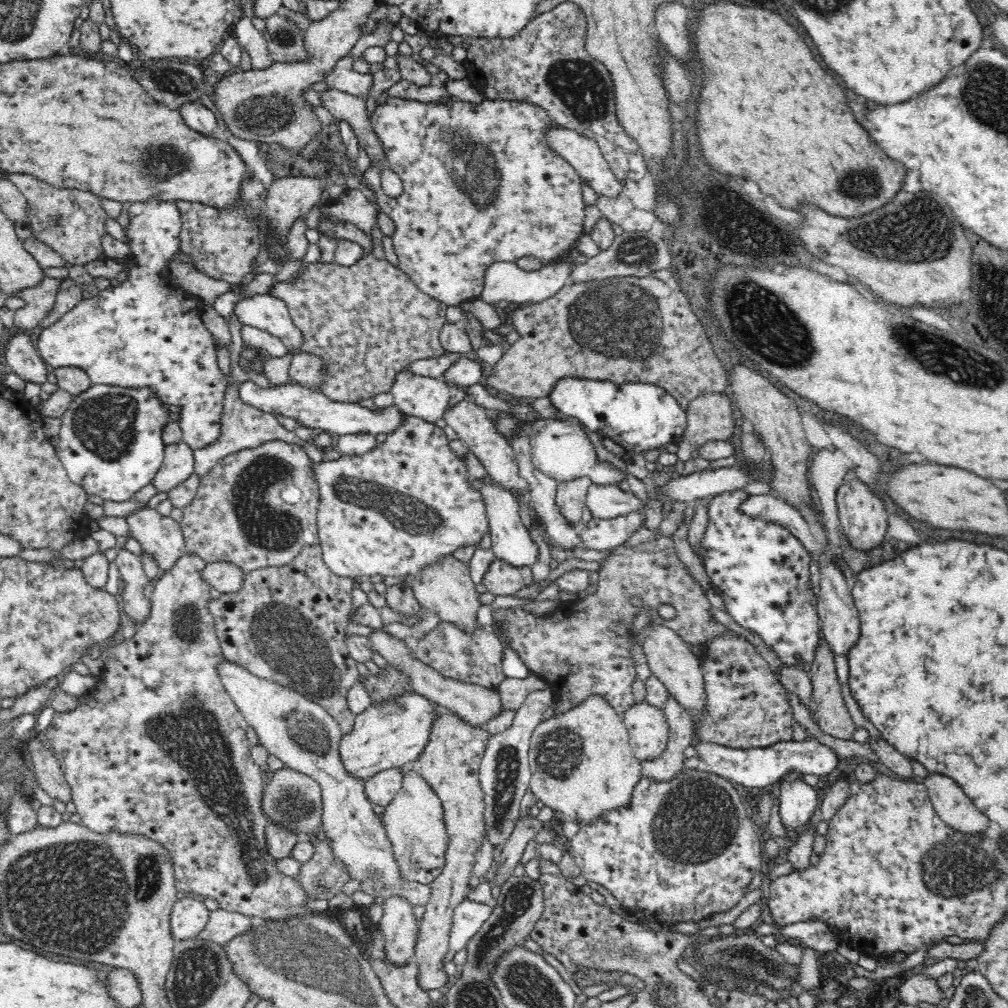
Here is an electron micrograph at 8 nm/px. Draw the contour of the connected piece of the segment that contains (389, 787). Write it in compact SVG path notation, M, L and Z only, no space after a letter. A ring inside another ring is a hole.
M390 768L365 781L364 792L371 803L388 806L404 782L406 768Z

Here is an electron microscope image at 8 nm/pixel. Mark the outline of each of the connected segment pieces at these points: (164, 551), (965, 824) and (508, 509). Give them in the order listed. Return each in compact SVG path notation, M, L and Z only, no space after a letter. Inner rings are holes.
M144 507L126 519L131 536L142 545L144 552L152 555L162 573L187 553L181 524L171 517Z
M930 773L929 777L921 782L927 786L930 800L937 815L948 827L958 831L958 833L964 833L964 835L984 835L989 825L989 818L983 811L976 808L972 799L966 796L960 785L954 783L952 779L936 773Z
M486 484L479 491L482 493L487 508L489 536L492 539L491 549L493 553L496 557L508 563L508 565L528 567L531 570L532 566L538 562L540 553L538 545L536 545L528 529L524 527L520 515L518 515L519 507L516 497L498 484Z

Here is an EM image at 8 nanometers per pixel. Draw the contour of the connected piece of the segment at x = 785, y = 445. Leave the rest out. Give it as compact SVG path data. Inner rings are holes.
M737 363L731 375L732 396L743 418L750 420L754 426L754 431L766 445L774 464L774 476L772 476L771 488L775 490L777 496L785 500L788 504L796 506L804 500L808 506L812 506L810 498L810 486L806 479L808 461L812 456L813 449L806 441L806 432L802 423L798 407L790 397L782 393L774 384L758 371Z

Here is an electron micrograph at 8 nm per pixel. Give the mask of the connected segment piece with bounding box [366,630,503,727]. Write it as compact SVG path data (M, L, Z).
M373 630L366 638L371 650L383 657L388 667L394 668L408 677L408 683L416 691L415 694L424 696L428 701L444 710L450 710L450 713L457 714L464 722L472 726L485 727L490 718L503 710L500 696L496 690L442 676L436 669L416 659L404 640L399 640L380 630Z

